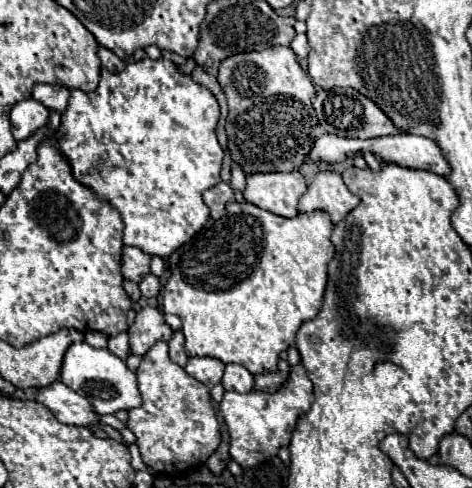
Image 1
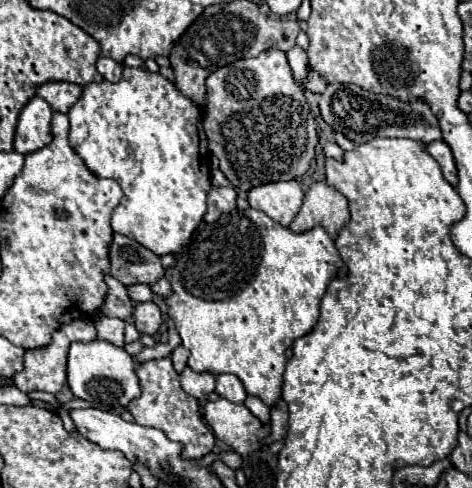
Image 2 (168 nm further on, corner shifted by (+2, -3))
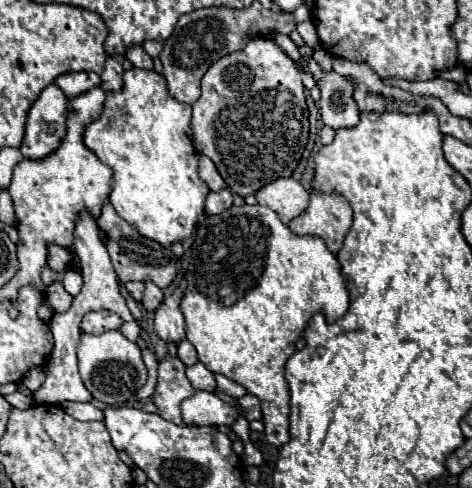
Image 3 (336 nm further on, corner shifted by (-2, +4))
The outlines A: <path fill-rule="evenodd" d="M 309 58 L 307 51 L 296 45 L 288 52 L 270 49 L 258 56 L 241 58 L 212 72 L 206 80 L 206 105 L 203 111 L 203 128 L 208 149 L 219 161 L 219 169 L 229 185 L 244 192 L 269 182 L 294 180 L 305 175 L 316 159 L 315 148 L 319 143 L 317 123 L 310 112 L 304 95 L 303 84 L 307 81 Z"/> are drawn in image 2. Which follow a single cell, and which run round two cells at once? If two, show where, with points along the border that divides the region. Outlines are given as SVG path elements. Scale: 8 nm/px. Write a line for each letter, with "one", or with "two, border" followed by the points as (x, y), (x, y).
A: two, border (285, 53), (293, 79), (302, 87)

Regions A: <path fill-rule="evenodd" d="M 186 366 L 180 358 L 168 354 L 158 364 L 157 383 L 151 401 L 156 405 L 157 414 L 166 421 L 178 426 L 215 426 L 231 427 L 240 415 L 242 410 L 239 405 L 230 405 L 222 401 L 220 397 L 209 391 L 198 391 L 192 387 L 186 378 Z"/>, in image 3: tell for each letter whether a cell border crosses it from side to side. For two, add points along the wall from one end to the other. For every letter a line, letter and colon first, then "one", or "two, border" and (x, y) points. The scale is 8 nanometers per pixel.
A: two, border (197, 390), (193, 395), (186, 398), (180, 406), (181, 416), (187, 425)

